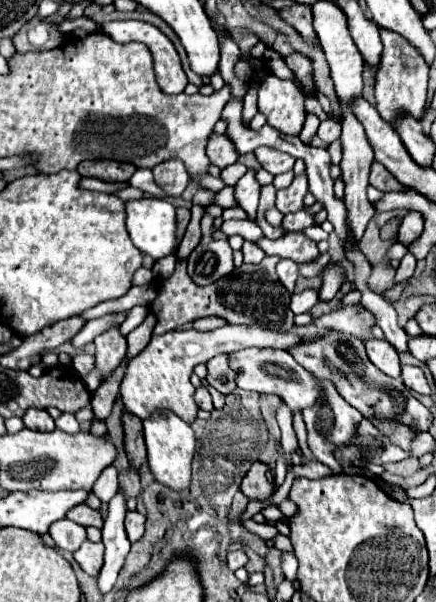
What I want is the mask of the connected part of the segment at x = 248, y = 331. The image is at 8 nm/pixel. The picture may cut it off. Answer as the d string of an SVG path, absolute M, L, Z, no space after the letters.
M361 303L355 305L343 305L337 311L331 311L319 319L313 319L309 325L303 327L291 327L291 331L275 331L267 327L247 327L247 325L225 325L221 329L215 329L211 333L199 333L195 329L175 329L165 335L153 335L151 343L129 361L127 373L121 383L121 397L133 415L139 419L149 419L155 411L167 413L173 411L177 417L187 421L189 425L197 419L197 403L193 399L195 387L191 385L191 369L197 363L207 363L215 355L233 353L245 347L271 347L271 349L283 349L289 351L295 347L295 343L315 341L323 337L327 331L337 331L345 335L353 335L361 341L371 339L371 329L375 327L375 317L371 311L367 311Z

